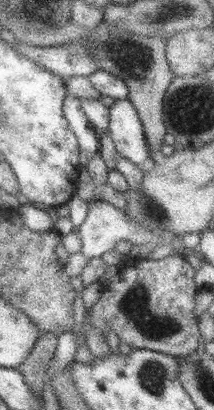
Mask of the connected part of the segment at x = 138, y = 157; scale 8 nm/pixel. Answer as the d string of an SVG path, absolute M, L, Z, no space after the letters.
M125 97L116 99L108 108L108 134L114 143L116 153L135 165L152 158L148 150L143 126L133 109L132 103Z

